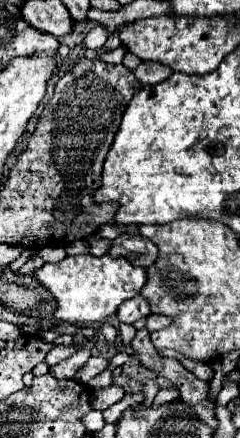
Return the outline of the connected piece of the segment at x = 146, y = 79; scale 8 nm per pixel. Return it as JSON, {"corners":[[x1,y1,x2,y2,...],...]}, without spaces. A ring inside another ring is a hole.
{"corners":[[141,61,141,65,133,73,137,75,137,81,141,81,143,85,153,85,153,83,165,81,173,71,169,67,165,67,165,65,159,65,159,63]]}

